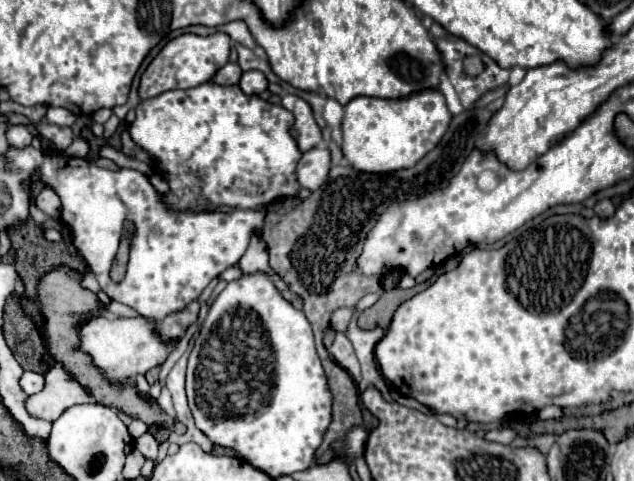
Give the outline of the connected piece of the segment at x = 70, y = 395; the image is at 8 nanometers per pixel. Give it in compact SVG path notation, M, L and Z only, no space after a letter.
M57 363L45 373L43 391L27 397L25 409L31 417L53 423L65 409L91 401L91 395L87 395L87 391L83 391L83 387L79 387L79 383L75 383Z

